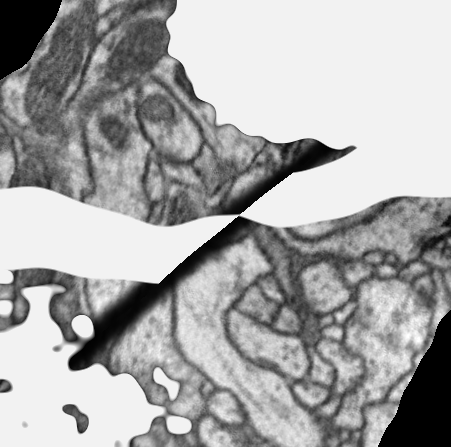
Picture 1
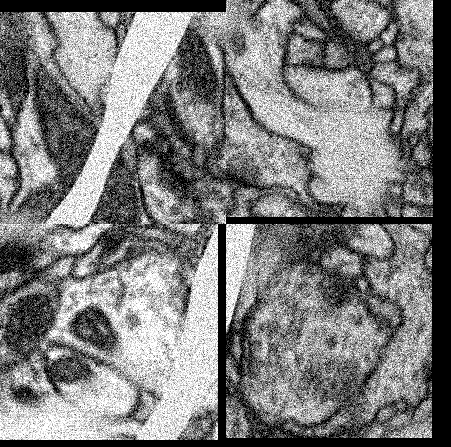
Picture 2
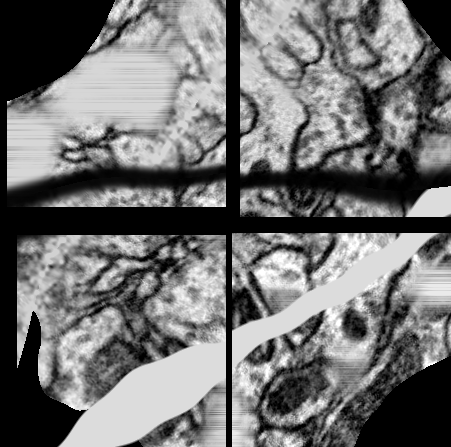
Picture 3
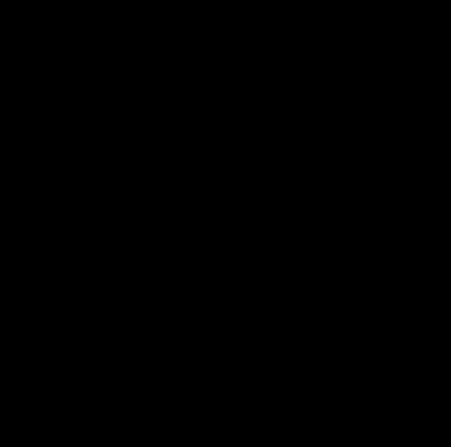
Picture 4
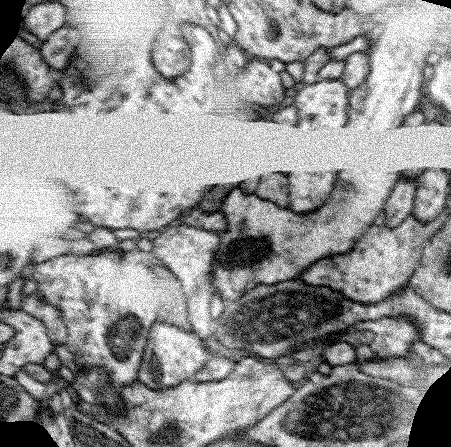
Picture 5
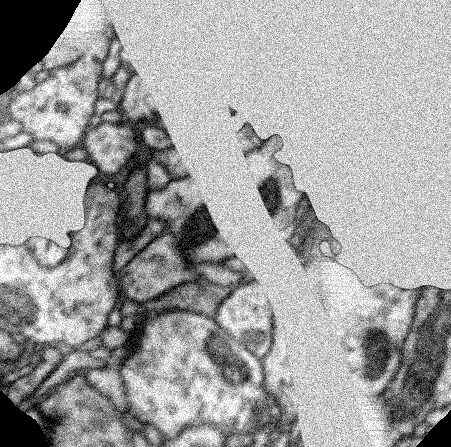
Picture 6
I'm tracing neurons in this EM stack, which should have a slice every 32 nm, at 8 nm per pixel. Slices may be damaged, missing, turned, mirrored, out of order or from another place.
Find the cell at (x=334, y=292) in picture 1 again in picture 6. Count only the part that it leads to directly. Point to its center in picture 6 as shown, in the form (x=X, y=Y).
(x=109, y=144)

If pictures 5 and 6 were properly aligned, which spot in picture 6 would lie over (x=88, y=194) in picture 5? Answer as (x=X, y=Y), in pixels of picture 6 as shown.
(x=64, y=330)

